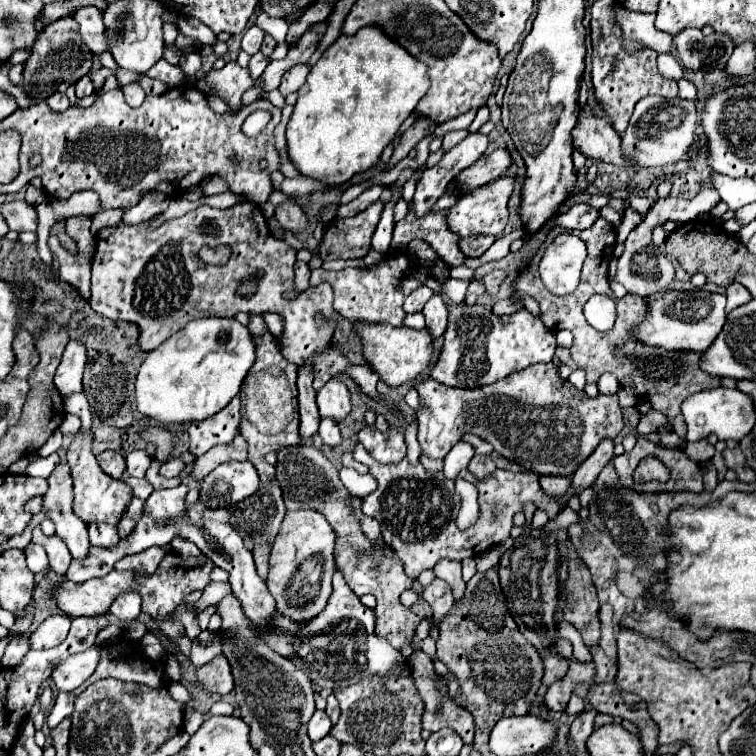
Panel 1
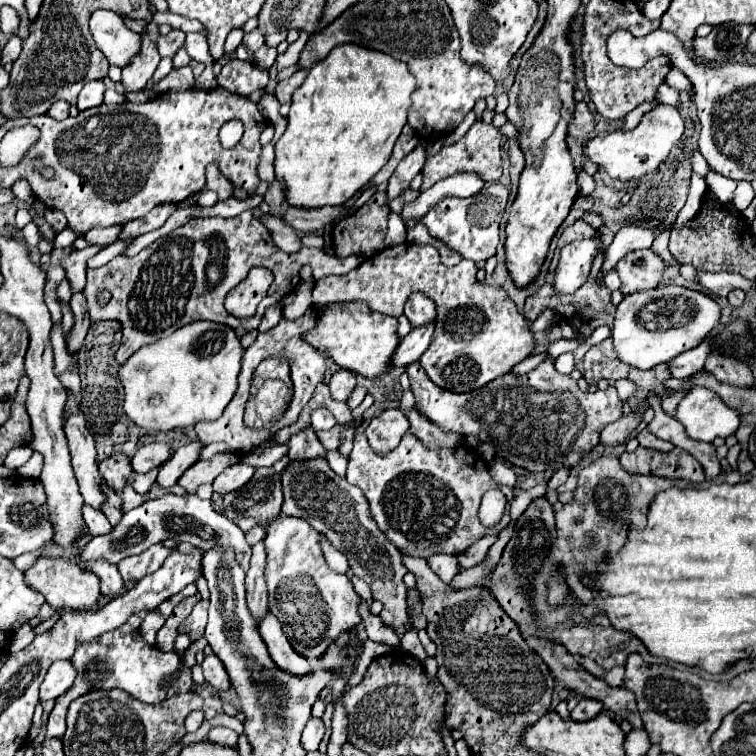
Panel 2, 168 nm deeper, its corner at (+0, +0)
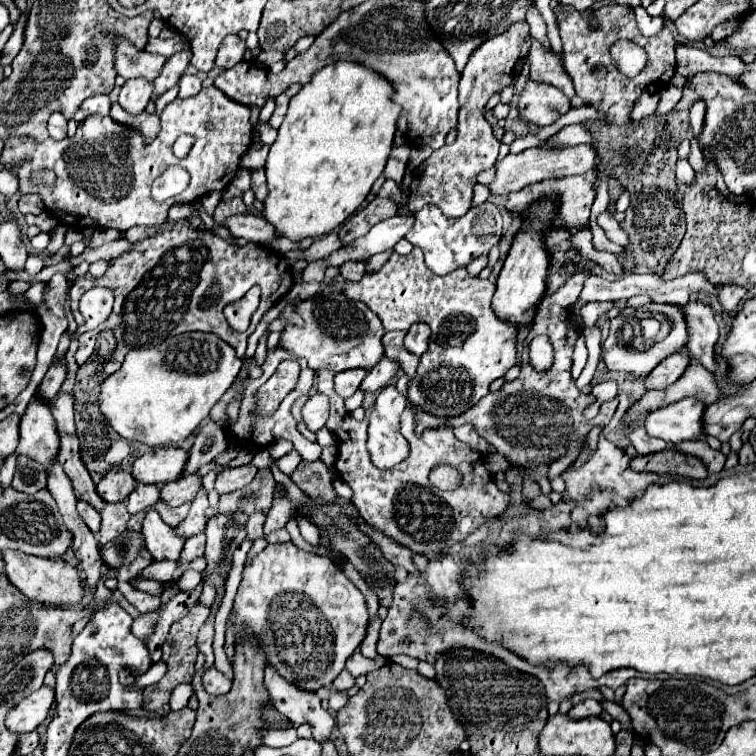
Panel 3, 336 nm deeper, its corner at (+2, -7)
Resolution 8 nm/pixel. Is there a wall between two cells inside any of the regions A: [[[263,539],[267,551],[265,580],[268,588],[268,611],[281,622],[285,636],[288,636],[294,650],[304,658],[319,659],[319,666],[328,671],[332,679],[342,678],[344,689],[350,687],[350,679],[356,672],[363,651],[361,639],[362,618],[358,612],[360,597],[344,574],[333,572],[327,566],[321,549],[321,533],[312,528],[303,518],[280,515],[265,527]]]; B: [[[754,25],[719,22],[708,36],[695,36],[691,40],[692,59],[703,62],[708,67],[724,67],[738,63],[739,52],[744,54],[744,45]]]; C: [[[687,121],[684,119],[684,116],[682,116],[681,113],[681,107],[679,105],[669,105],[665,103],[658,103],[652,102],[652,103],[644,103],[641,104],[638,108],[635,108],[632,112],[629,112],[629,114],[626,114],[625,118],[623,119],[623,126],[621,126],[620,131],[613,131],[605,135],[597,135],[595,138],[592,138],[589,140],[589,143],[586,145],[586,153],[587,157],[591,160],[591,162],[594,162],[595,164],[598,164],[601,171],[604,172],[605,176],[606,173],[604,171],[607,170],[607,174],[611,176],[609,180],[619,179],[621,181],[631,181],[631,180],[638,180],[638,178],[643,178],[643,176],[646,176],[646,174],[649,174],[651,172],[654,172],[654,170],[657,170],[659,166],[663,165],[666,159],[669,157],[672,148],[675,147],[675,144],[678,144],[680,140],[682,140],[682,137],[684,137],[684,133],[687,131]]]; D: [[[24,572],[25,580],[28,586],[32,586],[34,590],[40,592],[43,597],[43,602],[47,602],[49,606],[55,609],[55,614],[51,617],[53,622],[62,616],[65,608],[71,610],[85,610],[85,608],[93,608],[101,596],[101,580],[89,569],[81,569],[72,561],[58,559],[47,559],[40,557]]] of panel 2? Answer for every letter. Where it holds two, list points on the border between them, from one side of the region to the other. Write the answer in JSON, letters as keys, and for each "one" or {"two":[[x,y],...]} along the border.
{"A":{"two":[[360,626],[341,631],[327,645],[318,658]]},"B":"one","C":{"two":[[657,102],[640,117],[634,127],[620,131]]},"D":"one"}

